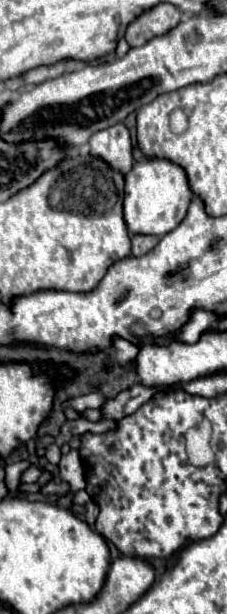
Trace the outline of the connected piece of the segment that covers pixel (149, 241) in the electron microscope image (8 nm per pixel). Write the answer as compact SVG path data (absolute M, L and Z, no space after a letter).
M132 235L132 255L144 255L158 245L158 235Z

